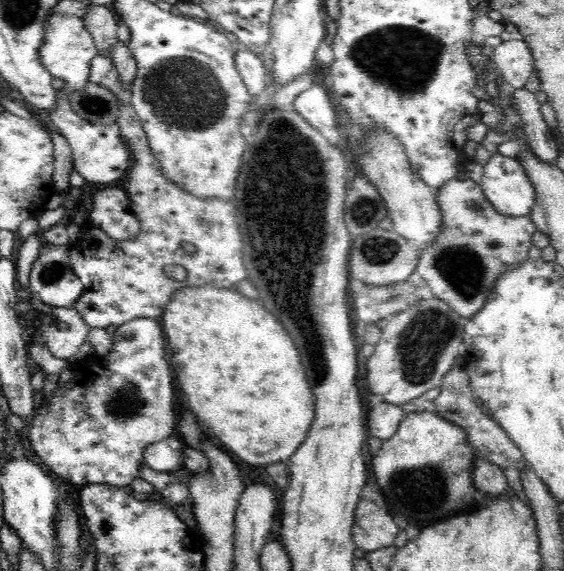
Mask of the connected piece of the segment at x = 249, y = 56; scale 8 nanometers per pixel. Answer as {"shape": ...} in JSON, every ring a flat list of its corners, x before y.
{"shape":[[249,49,235,51,235,65,253,99,265,91,268,70,263,59]]}

